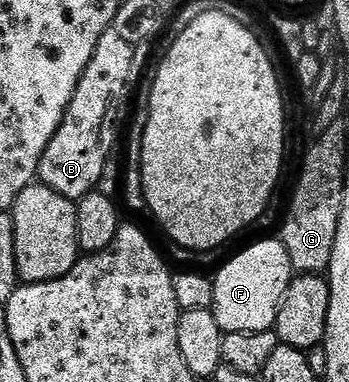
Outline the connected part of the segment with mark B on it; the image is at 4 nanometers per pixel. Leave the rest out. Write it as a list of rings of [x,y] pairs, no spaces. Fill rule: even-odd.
[[[115,28],[107,30],[98,40],[98,48],[94,48],[94,56],[86,72],[82,72],[82,80],[70,100],[58,132],[54,132],[54,140],[50,140],[46,152],[40,157],[38,178],[43,185],[73,200],[82,199],[99,187],[96,185],[104,178],[104,169],[116,146],[120,121],[128,106],[128,85],[136,70],[136,54],[137,47],[126,44]]]

